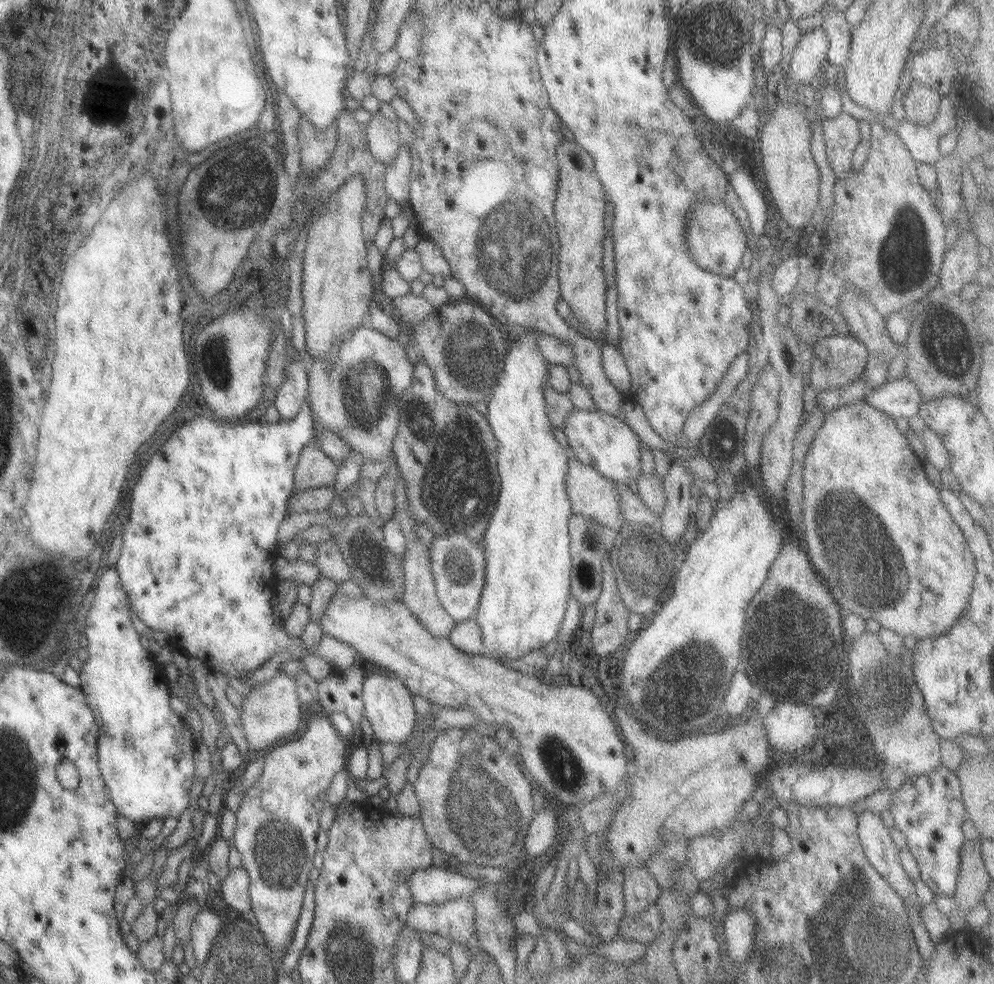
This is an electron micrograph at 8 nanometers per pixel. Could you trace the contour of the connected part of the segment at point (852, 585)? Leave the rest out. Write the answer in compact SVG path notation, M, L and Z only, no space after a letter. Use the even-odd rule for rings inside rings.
M857 400L831 409L824 414L822 425L815 431L806 450L801 473L801 524L803 524L803 541L801 541L801 545L814 570L819 570L821 582L825 584L825 588L829 590L833 600L837 600L837 604L843 610L849 610L849 612L857 614L863 620L876 620L881 627L893 631L902 639L911 636L917 641L926 637L941 635L955 623L955 620L965 608L969 594L971 594L971 580L973 580L973 574L975 574L971 552L969 552L959 528L953 524L949 514L941 506L940 498L937 496L939 488L933 487L925 478L923 470L921 470L922 464L923 462L917 460L916 454L909 447L901 423L893 418L888 418L882 412L871 409L871 406L867 405L863 400Z

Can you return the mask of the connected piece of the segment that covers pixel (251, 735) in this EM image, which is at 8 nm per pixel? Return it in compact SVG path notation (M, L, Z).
M277 670L271 680L254 686L241 701L239 720L243 739L249 747L249 752L261 756L262 753L275 747L275 742L286 741L299 728L301 710L296 695L295 685L291 675Z

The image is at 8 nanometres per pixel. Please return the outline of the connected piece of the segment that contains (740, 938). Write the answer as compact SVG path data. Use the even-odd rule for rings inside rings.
M737 908L723 915L721 921L722 935L726 952L731 963L744 963L755 946L752 942L754 920L748 910Z

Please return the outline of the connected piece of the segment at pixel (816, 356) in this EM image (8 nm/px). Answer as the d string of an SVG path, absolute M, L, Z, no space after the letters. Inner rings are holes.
M832 334L819 336L811 348L809 359L809 372L806 376L810 389L818 394L833 388L843 388L854 378L858 378L864 371L867 349L855 337L848 335Z

